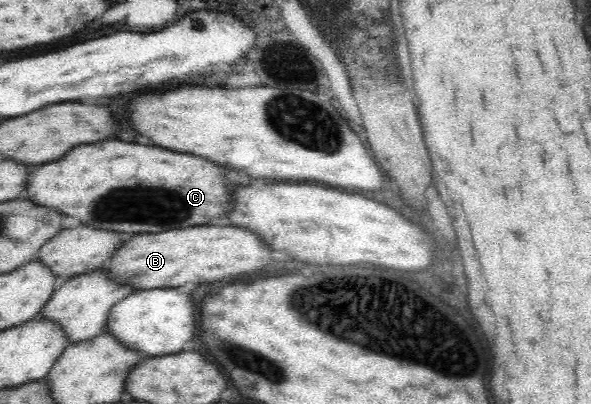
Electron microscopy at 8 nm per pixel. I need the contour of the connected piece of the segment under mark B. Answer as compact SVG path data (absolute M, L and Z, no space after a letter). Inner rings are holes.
M195 226L195 228L177 228L169 232L157 232L157 234L141 234L135 236L129 242L123 242L123 246L115 252L113 258L109 258L110 264L105 267L111 277L139 289L177 288L183 284L199 284L199 282L217 282L227 280L241 274L253 274L257 270L267 270L271 264L275 264L275 258L261 236L247 228L239 226Z

